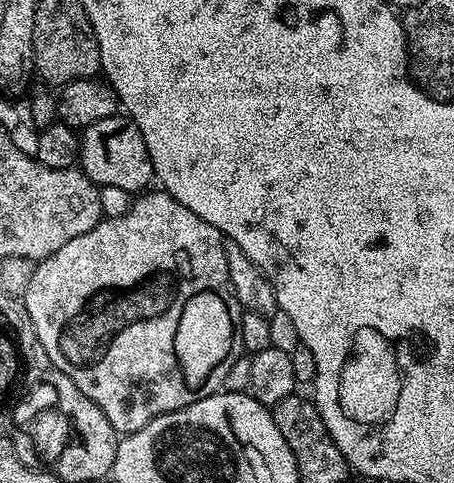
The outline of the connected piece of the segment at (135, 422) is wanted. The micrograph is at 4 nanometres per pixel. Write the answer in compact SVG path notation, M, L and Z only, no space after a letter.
M155 188L150 192L140 193L132 201L125 216L103 218L96 226L89 228L89 232L69 240L69 244L57 248L57 252L53 252L36 265L29 288L24 292L22 299L29 312L29 320L33 320L33 328L37 328L37 340L41 340L45 352L49 352L52 367L65 372L65 376L69 376L69 380L73 380L73 384L77 384L77 388L81 388L81 392L85 392L85 396L89 396L89 400L93 400L93 404L97 404L97 408L105 412L109 424L113 424L120 436L145 428L145 424L149 424L157 416L177 412L197 400L207 398L210 394L220 393L229 368L244 353L236 315L231 315L231 310L227 307L238 307L239 301L229 280L224 241L223 233L213 228L213 224L205 224L205 220L201 220L197 212L189 212L185 204L173 200L173 196L169 196L166 190Z

